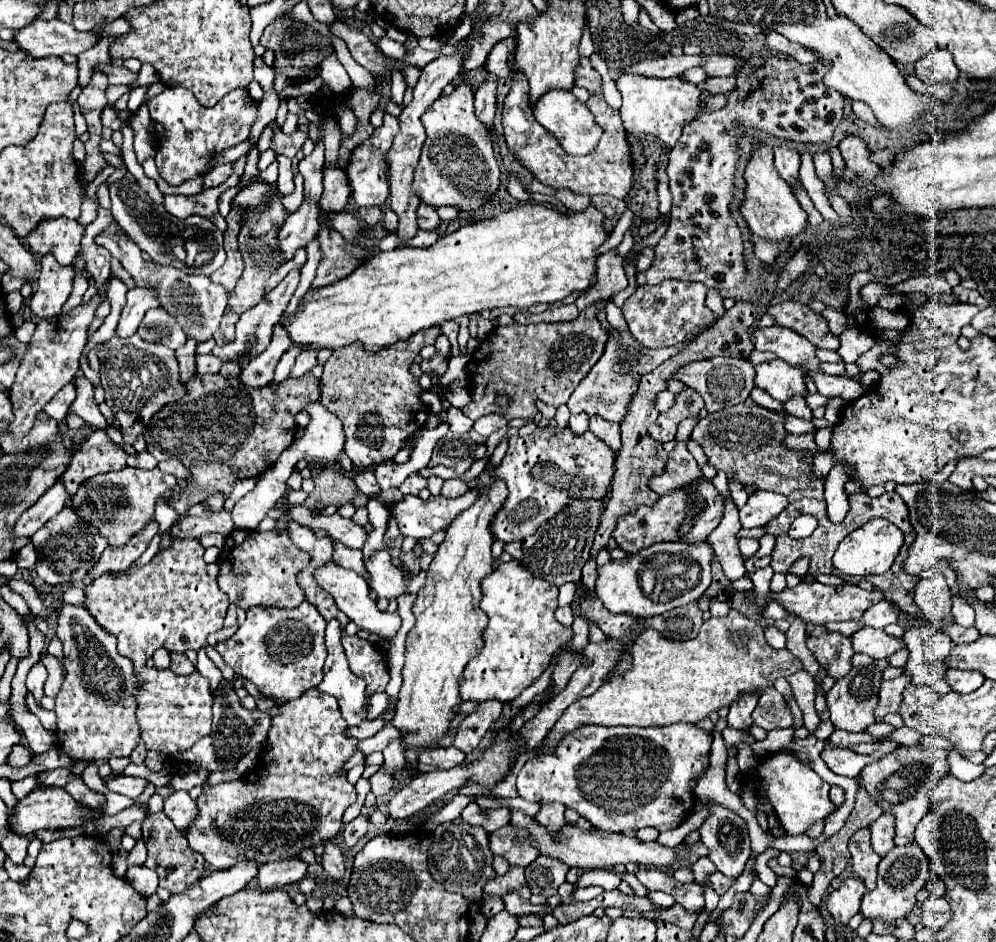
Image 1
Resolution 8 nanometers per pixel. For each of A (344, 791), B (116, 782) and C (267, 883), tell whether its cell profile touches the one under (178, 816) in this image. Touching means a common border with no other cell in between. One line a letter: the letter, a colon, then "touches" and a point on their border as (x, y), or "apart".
A: touches (196, 819)
B: apart
C: apart

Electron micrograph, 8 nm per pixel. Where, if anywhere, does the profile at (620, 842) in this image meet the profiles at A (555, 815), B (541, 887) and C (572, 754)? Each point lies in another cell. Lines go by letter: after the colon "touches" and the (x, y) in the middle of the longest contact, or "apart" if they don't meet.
A: touches (548, 829)
B: touches (556, 858)
C: touches (612, 832)

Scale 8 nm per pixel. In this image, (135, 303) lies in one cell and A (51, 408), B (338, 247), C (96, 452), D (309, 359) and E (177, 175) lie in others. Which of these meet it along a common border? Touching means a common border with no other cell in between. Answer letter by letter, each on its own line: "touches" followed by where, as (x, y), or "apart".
A: apart
B: apart
C: apart
D: apart
E: apart

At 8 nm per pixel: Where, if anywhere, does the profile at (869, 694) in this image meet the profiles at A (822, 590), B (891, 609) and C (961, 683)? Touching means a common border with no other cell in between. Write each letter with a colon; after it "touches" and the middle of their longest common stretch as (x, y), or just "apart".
A: apart
B: apart
C: apart

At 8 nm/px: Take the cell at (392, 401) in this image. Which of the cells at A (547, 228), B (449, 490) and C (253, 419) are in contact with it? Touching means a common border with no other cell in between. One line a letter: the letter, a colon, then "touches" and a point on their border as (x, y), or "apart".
A: touches (385, 346)
B: apart
C: touches (320, 388)

